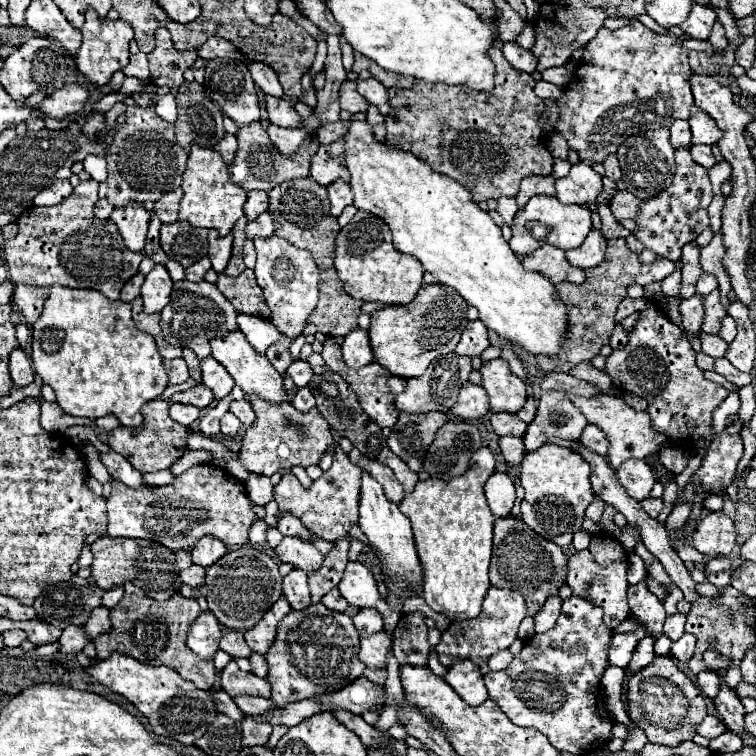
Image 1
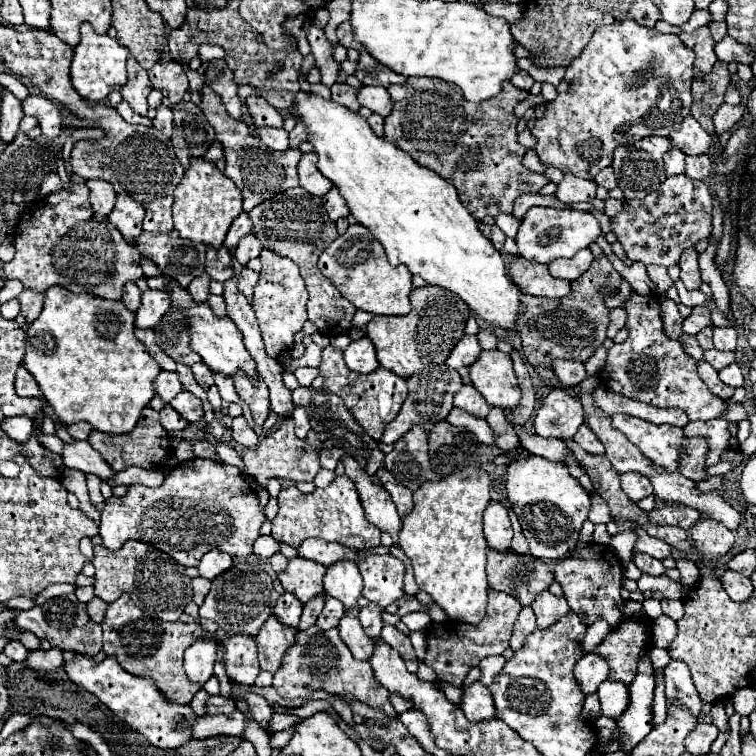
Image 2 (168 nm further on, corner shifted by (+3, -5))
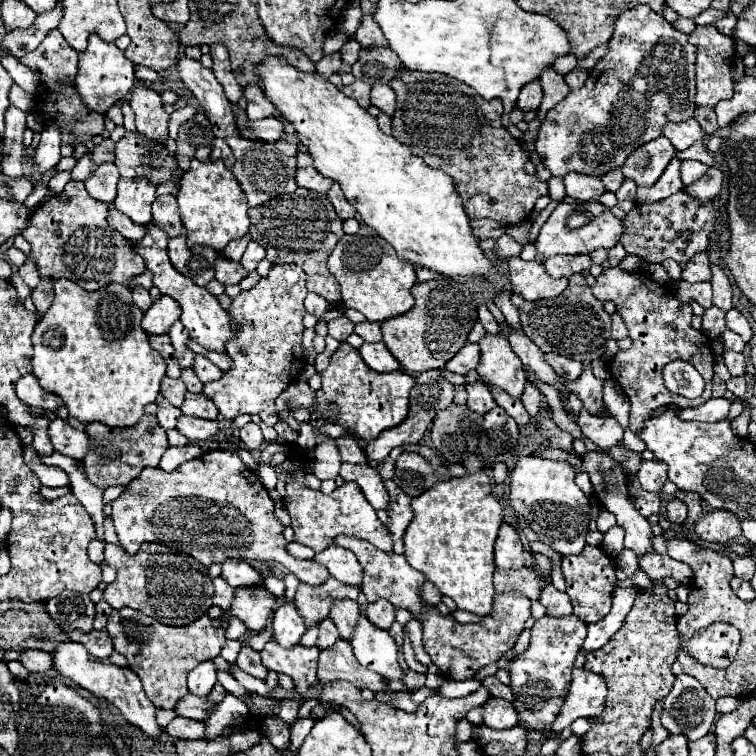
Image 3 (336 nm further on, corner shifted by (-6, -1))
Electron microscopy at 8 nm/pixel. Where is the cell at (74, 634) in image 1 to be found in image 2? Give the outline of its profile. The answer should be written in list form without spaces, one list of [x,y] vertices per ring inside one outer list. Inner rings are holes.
[[[51,647],[49,651],[29,651],[27,659],[25,659],[27,667],[31,669],[43,669],[43,671],[51,671],[51,669],[57,669],[61,667],[65,661],[63,661],[63,651],[57,649],[57,647]]]

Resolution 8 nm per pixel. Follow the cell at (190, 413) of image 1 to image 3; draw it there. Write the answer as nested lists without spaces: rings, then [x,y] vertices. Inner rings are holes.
[[[162,397],[162,399],[158,399],[156,419],[158,419],[158,425],[160,425],[162,429],[174,429],[174,427],[176,427],[176,421],[178,421],[178,417],[180,417],[180,415],[182,415],[182,413],[180,413],[180,409],[178,409],[178,407],[170,405],[164,397]]]

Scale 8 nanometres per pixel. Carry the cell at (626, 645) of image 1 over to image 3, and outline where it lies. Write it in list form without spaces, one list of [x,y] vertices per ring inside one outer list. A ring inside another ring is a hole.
[[[584,667],[574,669],[570,681],[570,693],[566,695],[566,705],[562,705],[562,713],[558,713],[554,721],[554,733],[570,727],[578,717],[598,717],[604,709],[606,701],[606,683],[596,673],[586,671]]]

